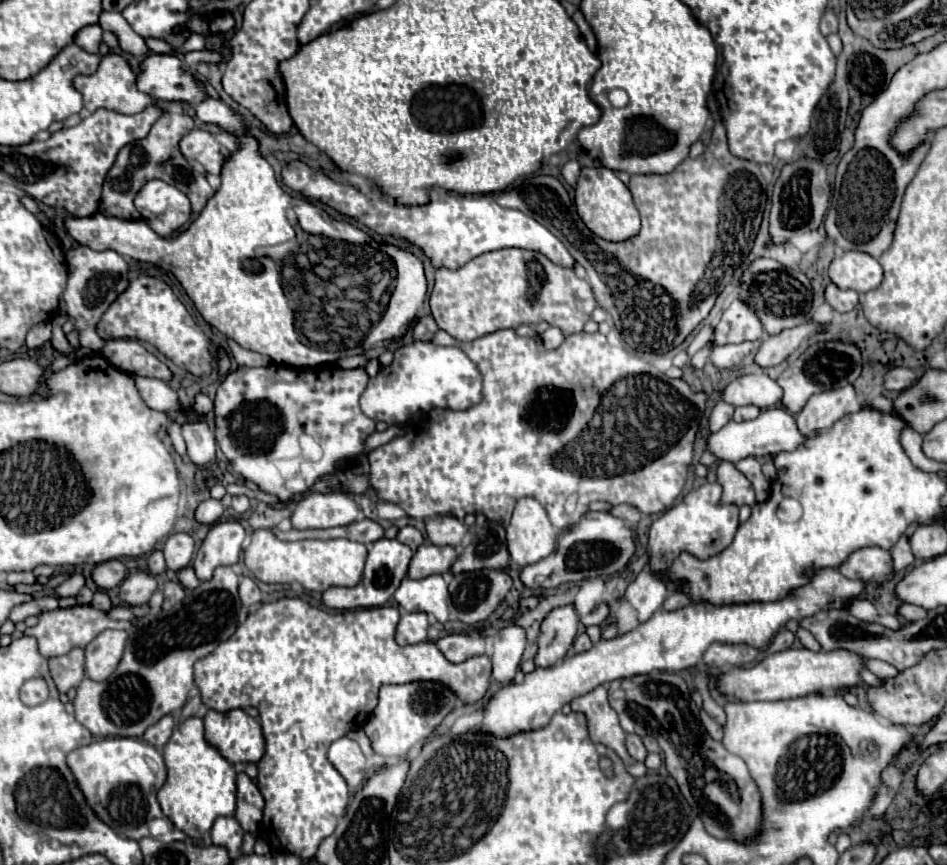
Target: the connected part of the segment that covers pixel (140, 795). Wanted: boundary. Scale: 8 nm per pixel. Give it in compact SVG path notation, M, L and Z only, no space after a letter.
M107 737L94 740L88 746L76 748L66 756L66 764L78 780L80 792L104 824L110 824L120 836L140 840L150 836L148 820L164 818L156 800L158 788L166 780L162 754L142 738Z

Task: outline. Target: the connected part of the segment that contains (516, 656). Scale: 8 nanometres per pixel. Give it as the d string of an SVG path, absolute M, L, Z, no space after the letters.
M508 626L502 628L494 636L494 652L490 656L492 660L492 682L510 684L516 676L516 670L522 660L522 652L526 648L526 634L520 626Z

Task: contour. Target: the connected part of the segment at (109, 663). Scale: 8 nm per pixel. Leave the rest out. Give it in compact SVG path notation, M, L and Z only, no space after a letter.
M106 630L100 632L86 648L86 676L90 680L106 680L118 666L126 644L126 632Z

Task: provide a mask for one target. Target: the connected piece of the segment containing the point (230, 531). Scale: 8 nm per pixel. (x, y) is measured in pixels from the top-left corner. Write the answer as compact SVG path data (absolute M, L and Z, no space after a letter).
M238 520L212 524L192 564L198 580L210 580L214 568L218 568L220 564L236 564L244 536L246 532Z

